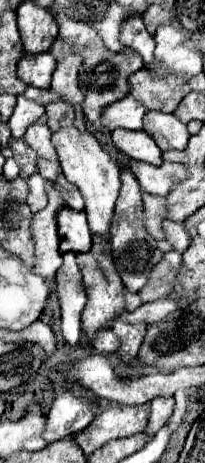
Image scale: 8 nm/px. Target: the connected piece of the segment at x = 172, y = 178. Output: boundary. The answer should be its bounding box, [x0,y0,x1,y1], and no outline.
[125,160,185,196]

